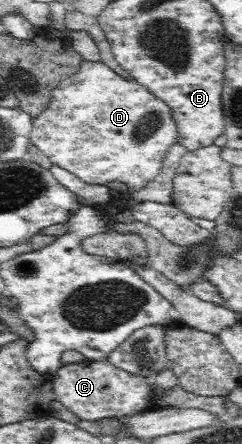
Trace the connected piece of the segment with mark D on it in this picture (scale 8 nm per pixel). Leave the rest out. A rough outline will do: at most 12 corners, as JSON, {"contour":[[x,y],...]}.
{"contour":[[84,59],[30,143],[131,193],[178,142],[173,107]]}

